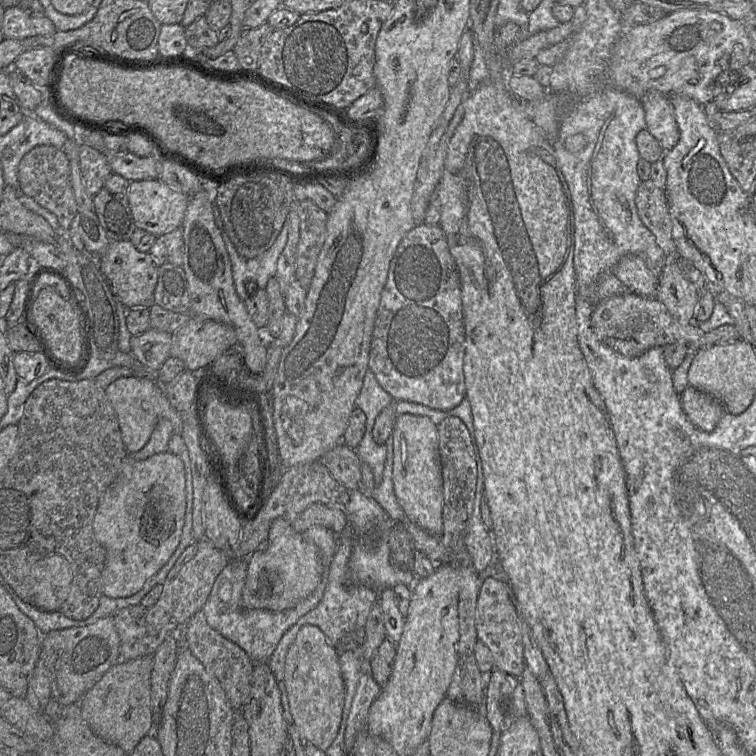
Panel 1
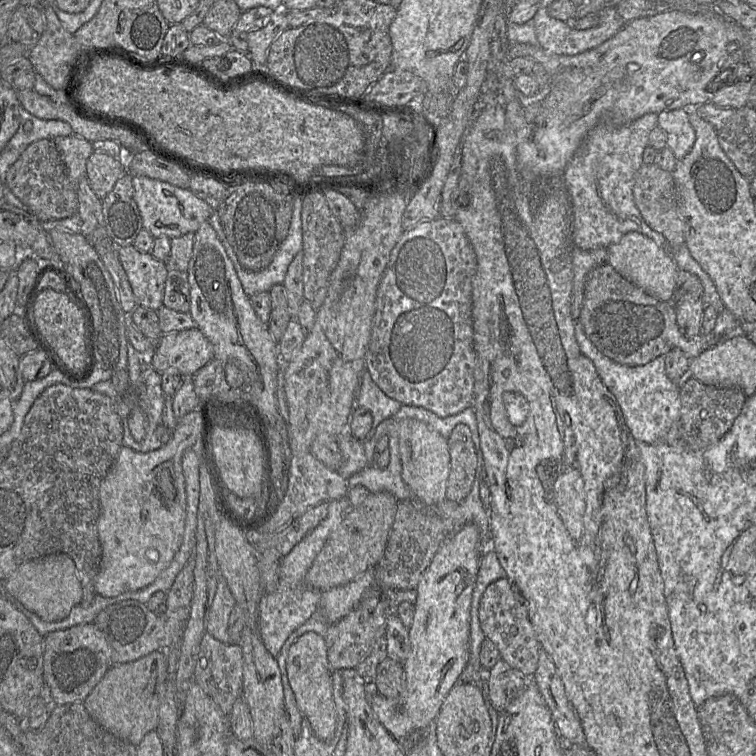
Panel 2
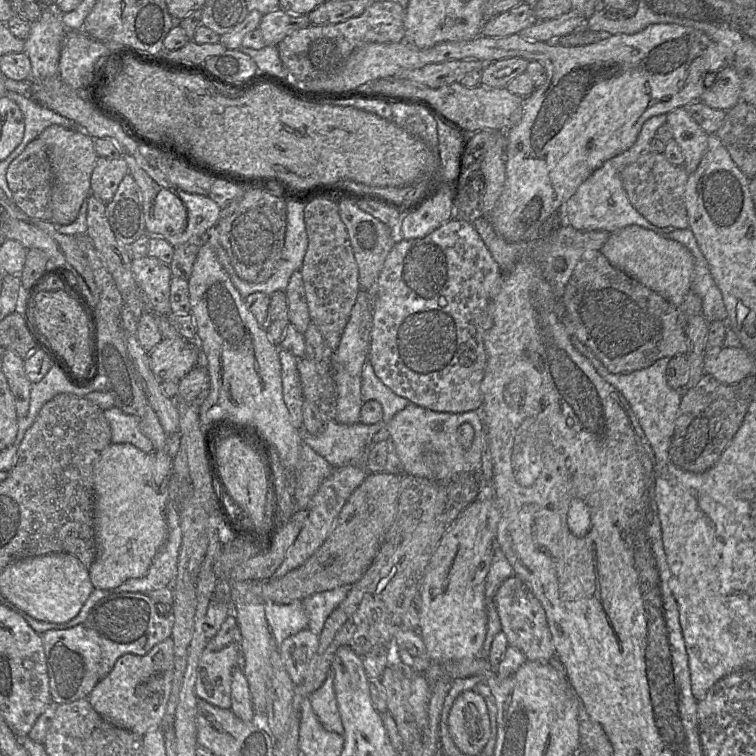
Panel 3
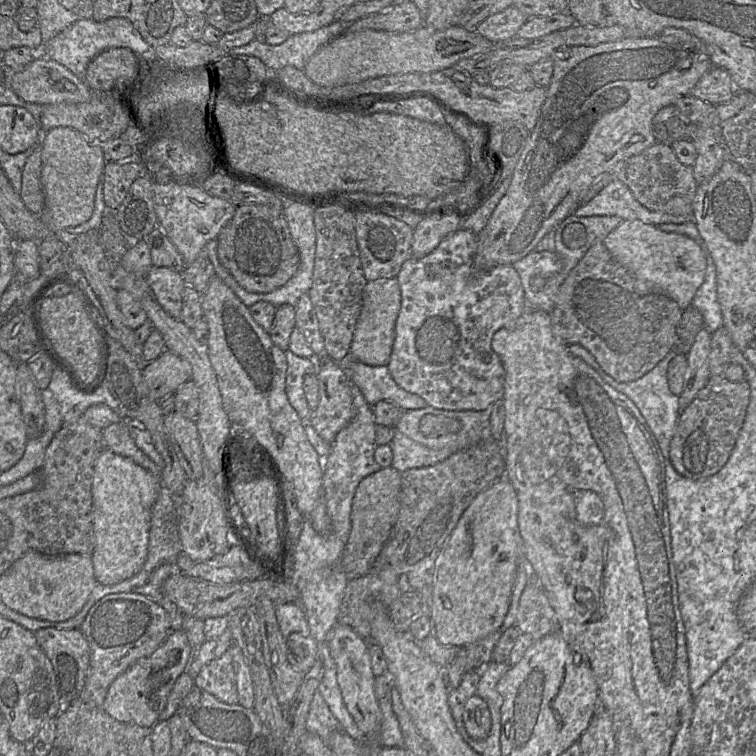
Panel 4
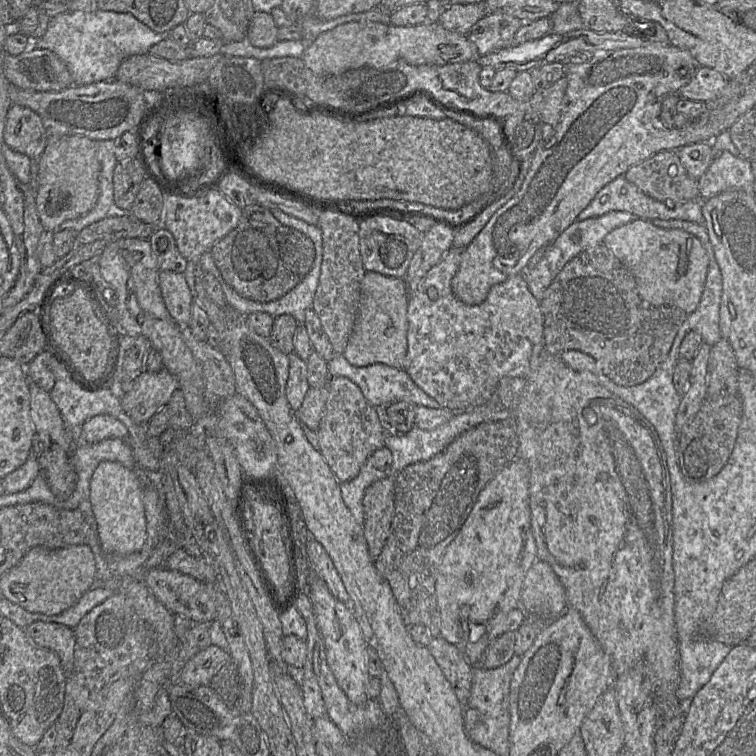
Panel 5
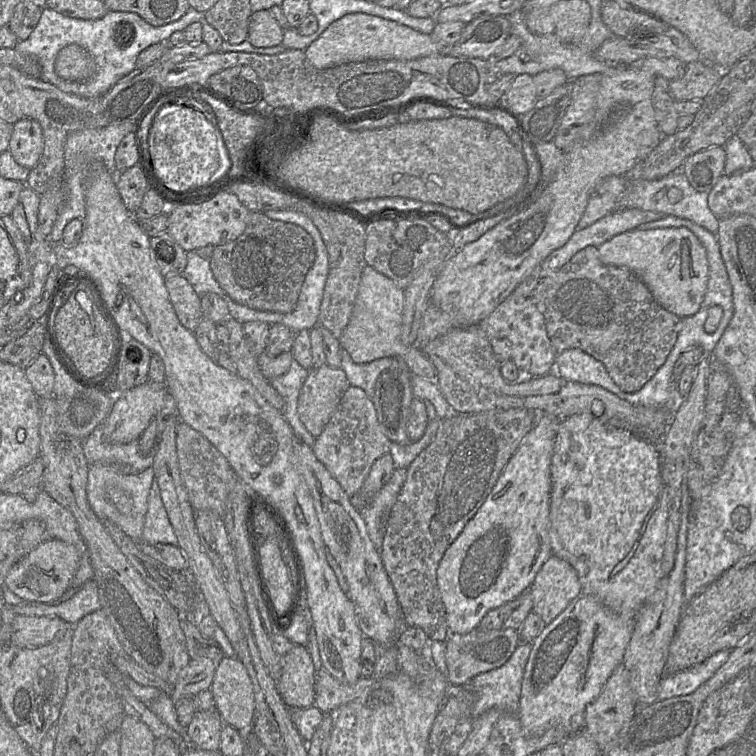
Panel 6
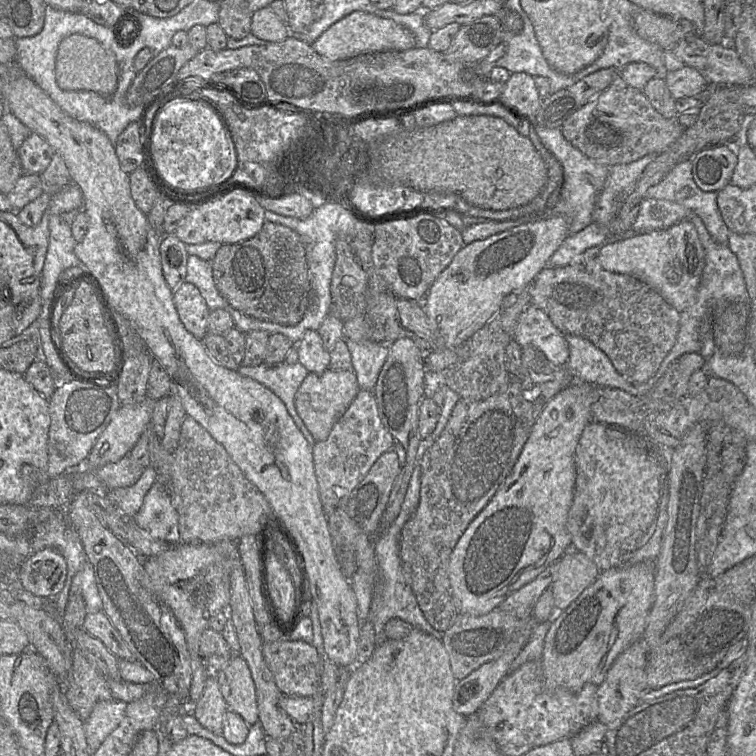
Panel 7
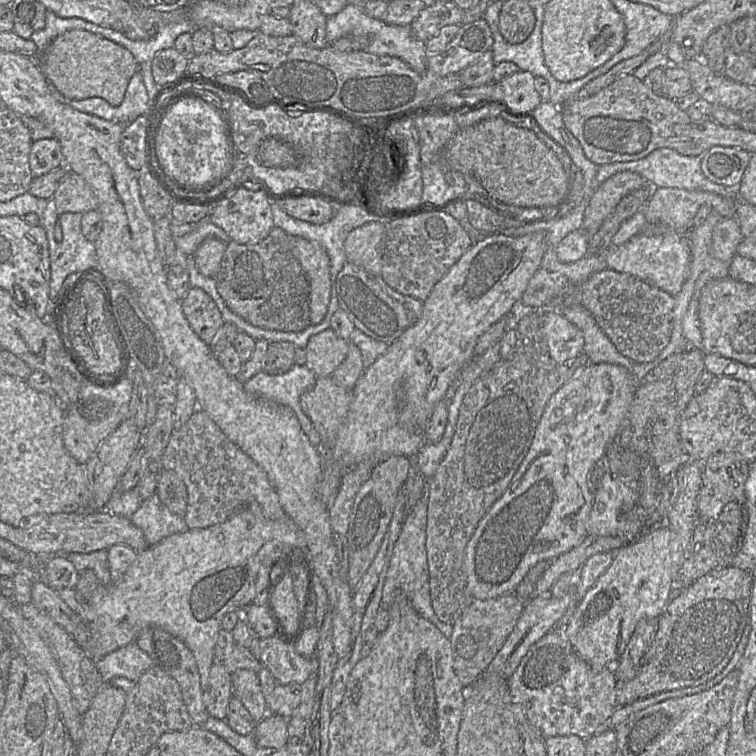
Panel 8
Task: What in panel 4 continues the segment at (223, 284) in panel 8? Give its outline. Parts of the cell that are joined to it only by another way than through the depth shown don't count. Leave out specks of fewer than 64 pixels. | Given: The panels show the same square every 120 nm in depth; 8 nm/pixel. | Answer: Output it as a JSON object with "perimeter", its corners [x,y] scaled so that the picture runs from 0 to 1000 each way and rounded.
{"perimeter":[[[344,270],[313,272],[310,286],[295,299],[286,317],[292,349],[328,386],[362,385],[386,368],[397,351],[396,332],[385,313],[374,274]]]}

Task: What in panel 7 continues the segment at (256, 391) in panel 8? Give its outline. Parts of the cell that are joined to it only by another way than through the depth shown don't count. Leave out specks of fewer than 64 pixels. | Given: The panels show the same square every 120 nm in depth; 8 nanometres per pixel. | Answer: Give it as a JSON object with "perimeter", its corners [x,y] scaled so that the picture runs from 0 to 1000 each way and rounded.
{"perimeter":[[[348,479],[340,484],[316,483],[315,492],[320,497],[347,508],[362,520],[376,533],[380,545],[406,585],[411,590],[415,589],[415,579],[396,552],[389,532],[396,511],[409,493],[402,484],[396,479],[390,481],[374,479],[361,484]]]}

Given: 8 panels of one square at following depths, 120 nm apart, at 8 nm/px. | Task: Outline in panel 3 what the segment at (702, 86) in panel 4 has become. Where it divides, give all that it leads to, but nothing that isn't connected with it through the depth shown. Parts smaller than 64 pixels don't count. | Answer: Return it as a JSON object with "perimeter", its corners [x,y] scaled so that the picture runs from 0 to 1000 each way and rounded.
{"perimeter":[[[959,87],[947,97],[946,108],[933,115],[925,130],[939,143],[959,148],[980,134],[980,104],[971,90]]]}

